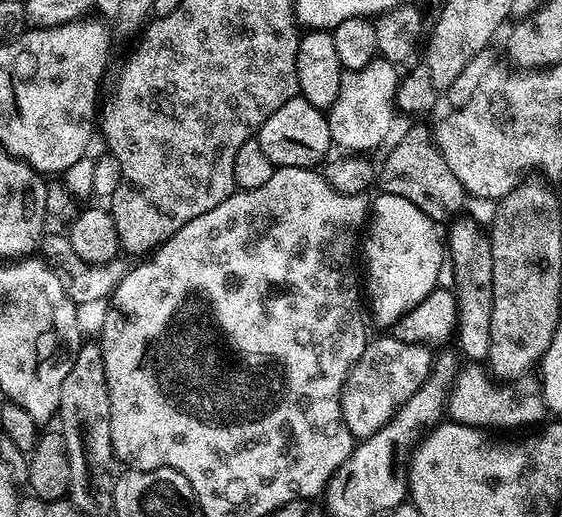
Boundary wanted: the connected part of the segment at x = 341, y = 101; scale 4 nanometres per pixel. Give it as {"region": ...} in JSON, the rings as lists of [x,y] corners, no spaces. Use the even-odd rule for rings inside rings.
{"region":[[[376,57],[371,64],[359,70],[344,72],[340,79],[339,96],[327,110],[328,130],[334,144],[345,151],[362,153],[383,144],[393,127],[393,113],[396,106],[397,86],[400,85],[398,66],[382,57]]]}

